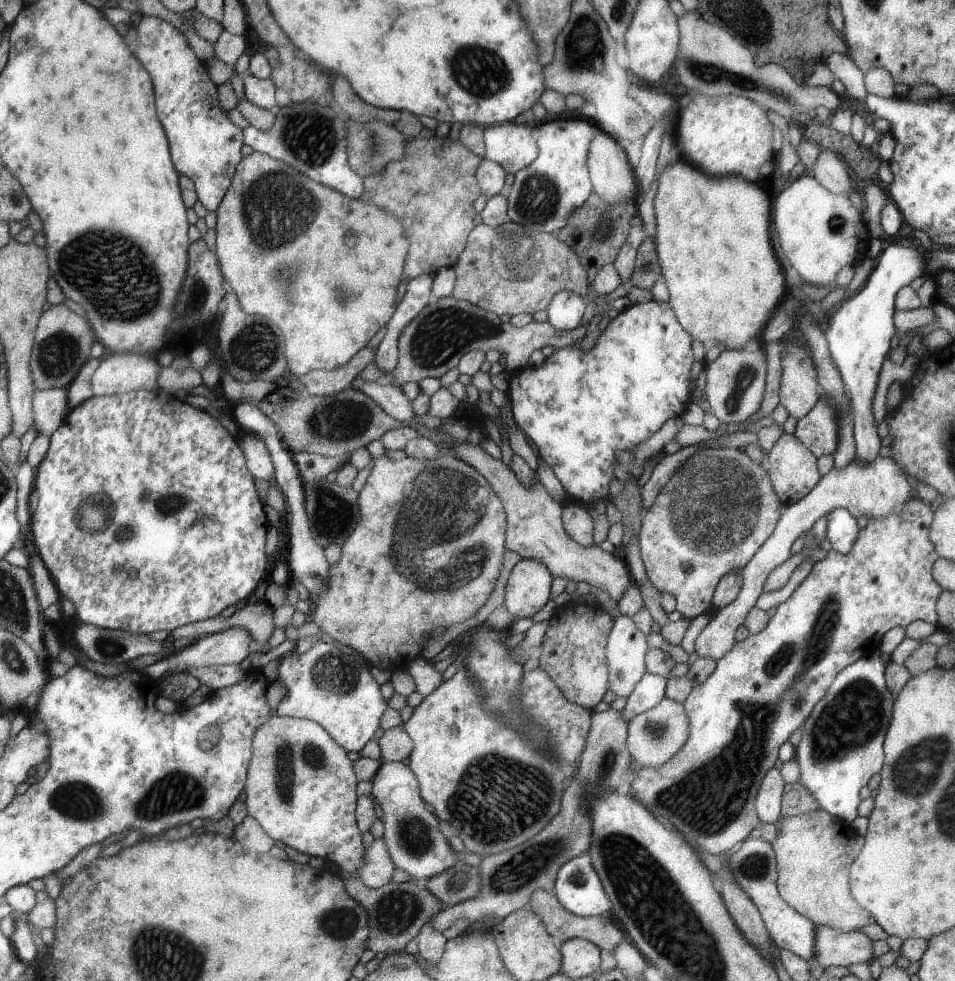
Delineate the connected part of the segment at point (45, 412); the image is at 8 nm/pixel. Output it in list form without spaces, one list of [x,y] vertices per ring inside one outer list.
[[[69,387],[39,389],[35,394],[37,427],[41,434],[53,437],[65,423],[70,404]]]

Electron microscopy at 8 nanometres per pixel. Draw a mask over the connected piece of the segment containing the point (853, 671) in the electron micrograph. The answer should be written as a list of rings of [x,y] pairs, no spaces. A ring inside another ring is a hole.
[[[877,649],[871,655],[859,658],[837,675],[829,692],[815,705],[806,724],[802,726],[802,739],[795,752],[795,758],[802,768],[800,784],[817,800],[820,809],[849,823],[858,816],[860,788],[864,788],[874,774],[883,770],[882,762],[886,760],[882,744],[886,740],[886,730],[890,728],[896,696],[887,687],[886,666],[882,663],[880,654],[881,651]]]

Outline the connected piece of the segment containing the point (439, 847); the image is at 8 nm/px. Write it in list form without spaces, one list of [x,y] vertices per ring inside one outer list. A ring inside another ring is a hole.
[[[406,761],[381,763],[371,781],[371,793],[375,794],[376,802],[380,803],[380,808],[384,811],[378,835],[386,841],[396,868],[402,868],[412,880],[423,883],[457,863],[454,849],[450,848],[444,834],[440,834],[438,818],[428,810],[419,789],[419,779]]]

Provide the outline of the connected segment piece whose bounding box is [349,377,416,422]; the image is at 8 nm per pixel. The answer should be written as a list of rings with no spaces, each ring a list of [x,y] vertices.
[[[356,377],[352,384],[350,384],[349,388],[351,388],[352,385],[356,385],[356,388],[358,390],[364,391],[364,394],[367,394],[369,397],[372,397],[385,411],[388,411],[388,414],[392,418],[395,418],[397,421],[411,422],[412,418],[416,416],[414,402],[410,401],[409,398],[402,392],[401,387],[398,387],[396,385],[380,385],[377,382],[370,383],[366,381],[360,381],[358,380],[358,377]]]

